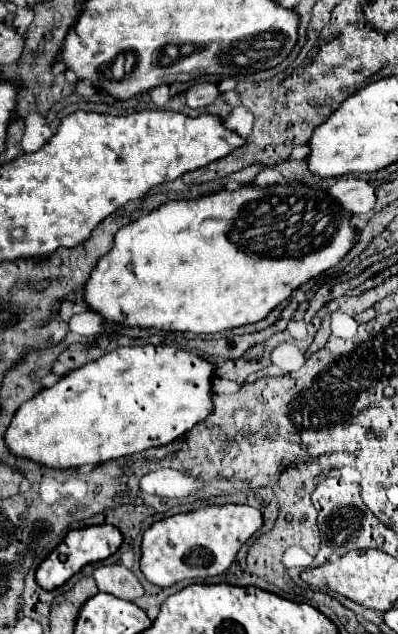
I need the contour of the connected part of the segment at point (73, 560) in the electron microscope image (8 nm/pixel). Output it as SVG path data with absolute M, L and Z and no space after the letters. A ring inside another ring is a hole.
M101 524L101 526L85 526L85 528L77 528L67 532L65 540L55 548L55 552L51 552L51 556L47 556L47 560L43 560L43 564L39 564L35 576L37 576L37 584L43 590L53 590L55 586L65 584L75 572L79 572L85 564L97 562L97 560L105 560L109 558L113 552L117 552L117 548L121 546L123 536L115 526L109 524Z

